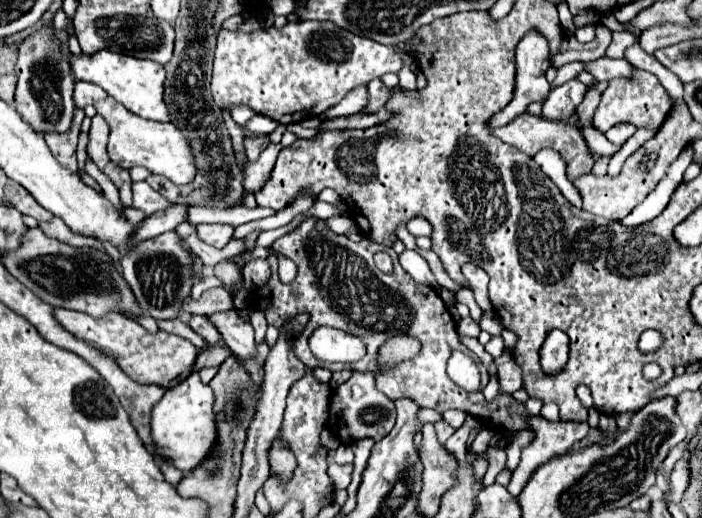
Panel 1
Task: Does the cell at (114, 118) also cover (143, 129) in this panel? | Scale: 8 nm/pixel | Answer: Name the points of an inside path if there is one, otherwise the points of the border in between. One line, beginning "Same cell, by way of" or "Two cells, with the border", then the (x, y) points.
Same cell, by way of (127, 120)

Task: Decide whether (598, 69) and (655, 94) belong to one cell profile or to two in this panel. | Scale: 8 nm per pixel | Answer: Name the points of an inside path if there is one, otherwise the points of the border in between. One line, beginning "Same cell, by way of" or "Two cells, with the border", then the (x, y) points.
Two cells, with the border (608, 82), (618, 78), (631, 78), (634, 75), (635, 69)

